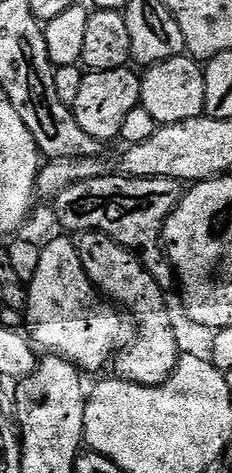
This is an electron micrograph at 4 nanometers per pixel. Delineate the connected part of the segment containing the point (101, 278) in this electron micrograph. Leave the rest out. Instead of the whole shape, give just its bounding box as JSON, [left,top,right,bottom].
[75,233,179,385]

